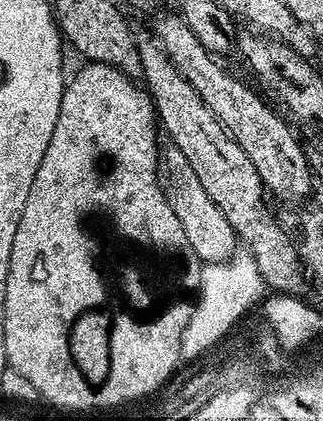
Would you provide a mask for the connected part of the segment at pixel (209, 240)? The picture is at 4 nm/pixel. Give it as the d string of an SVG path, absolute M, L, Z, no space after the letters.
M174 147L167 149L166 153L165 150L163 153L163 169L167 174L167 180L164 182L165 192L175 215L179 215L179 223L187 234L187 243L191 243L195 255L201 258L202 262L228 261L239 249L237 232L233 230L231 223L227 223L227 215L223 215L223 211L219 211L215 203L211 203L211 195L207 195L203 183L199 183L199 175L191 171L187 155L183 155L183 151Z

